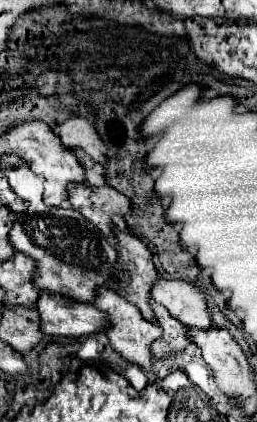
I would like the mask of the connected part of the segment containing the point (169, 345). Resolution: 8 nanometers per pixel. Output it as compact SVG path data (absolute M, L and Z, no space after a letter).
M152 301L152 307L154 307L154 313L158 317L158 325L164 331L164 337L158 343L154 343L154 347L152 347L154 357L156 359L164 359L164 357L168 357L172 353L184 351L192 343L186 337L186 331L188 331L186 325L178 323L178 319L174 319L162 305L158 305L158 303Z

